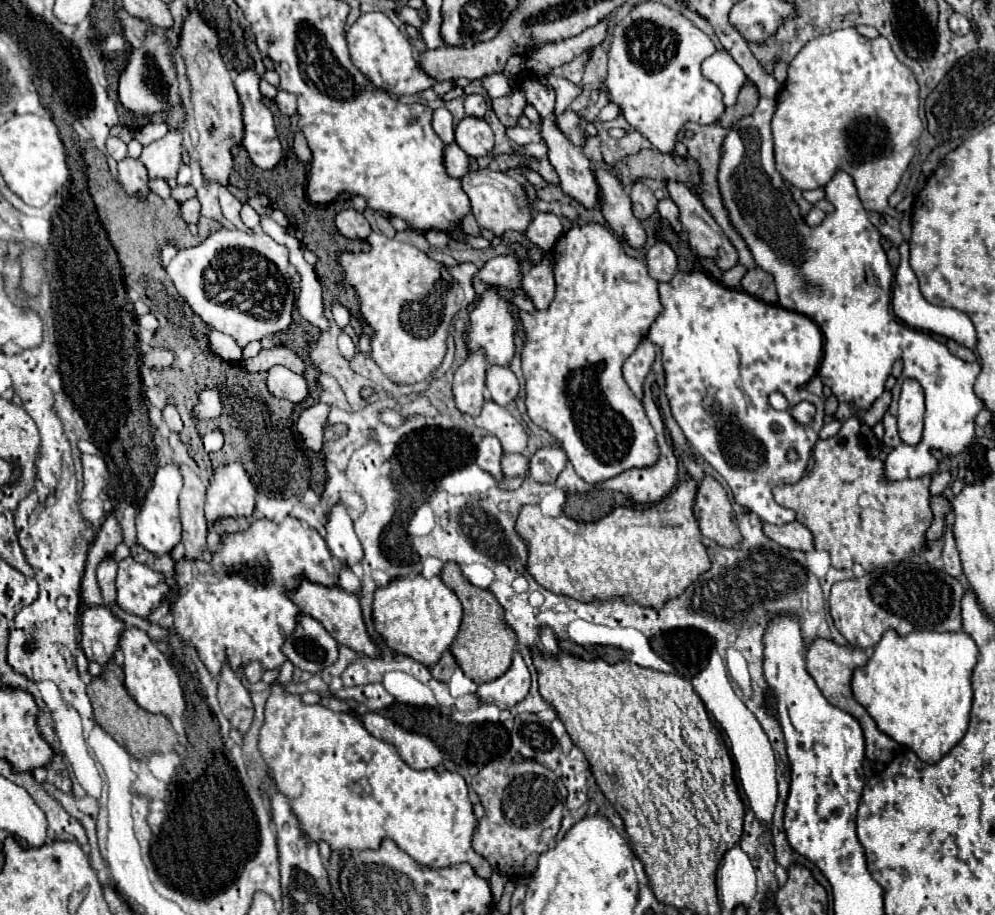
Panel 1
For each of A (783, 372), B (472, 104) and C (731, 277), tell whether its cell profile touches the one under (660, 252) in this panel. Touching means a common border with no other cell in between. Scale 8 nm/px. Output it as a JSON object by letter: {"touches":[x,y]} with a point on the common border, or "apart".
{"A":{"touches":[668,280]},"B":"apart","C":"apart"}

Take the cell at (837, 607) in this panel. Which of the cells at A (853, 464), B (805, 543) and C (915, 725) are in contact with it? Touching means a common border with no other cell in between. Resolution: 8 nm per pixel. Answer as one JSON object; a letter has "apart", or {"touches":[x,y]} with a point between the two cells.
{"A":{"touches":[883,566]},"B":"apart","C":{"touches":[915,631]}}

